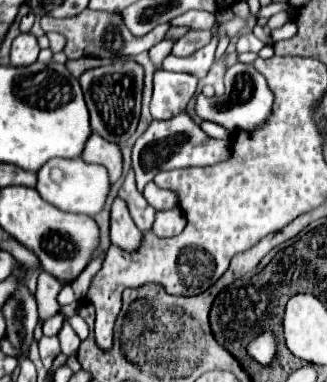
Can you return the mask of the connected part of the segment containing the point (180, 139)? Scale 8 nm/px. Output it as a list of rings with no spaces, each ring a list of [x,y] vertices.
[[[187,112],[173,116],[169,120],[153,120],[145,134],[133,146],[133,170],[137,176],[137,188],[143,190],[147,182],[155,178],[157,172],[187,168],[187,166],[213,166],[229,158],[231,140],[215,140],[207,136],[199,122],[193,120]]]

